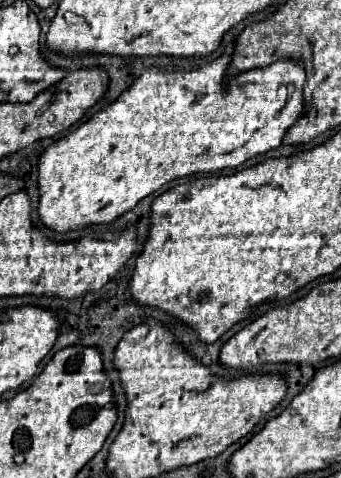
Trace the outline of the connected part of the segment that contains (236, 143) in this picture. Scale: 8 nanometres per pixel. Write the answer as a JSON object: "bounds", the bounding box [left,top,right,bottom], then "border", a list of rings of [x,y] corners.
{"bounds":[36,46,304,232],"border":[[[232,46],[218,60],[192,72],[150,68],[104,112],[94,114],[78,130],[50,144],[38,158],[40,200],[36,212],[44,226],[56,232],[70,232],[92,224],[110,224],[170,180],[236,168],[258,154],[278,148],[290,124],[302,116],[304,68],[294,60],[278,60],[266,68],[234,76],[226,88],[222,76],[226,74],[230,56]]]}

